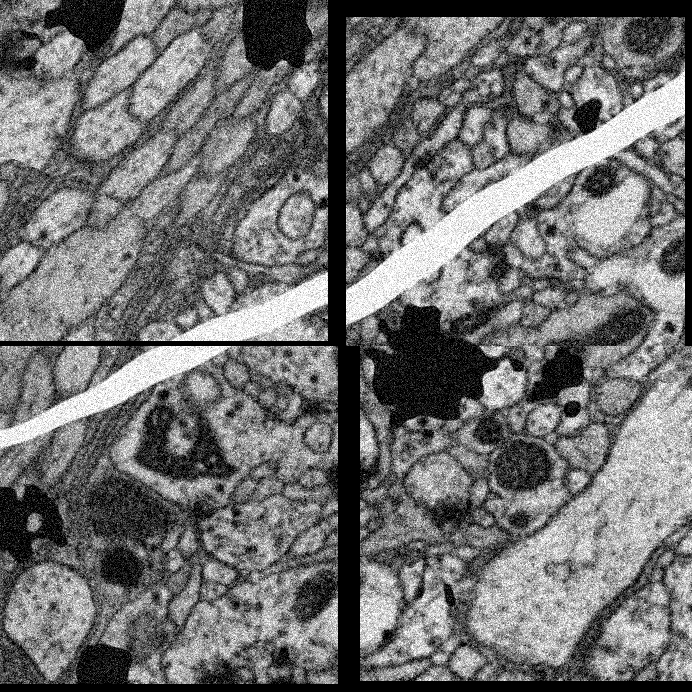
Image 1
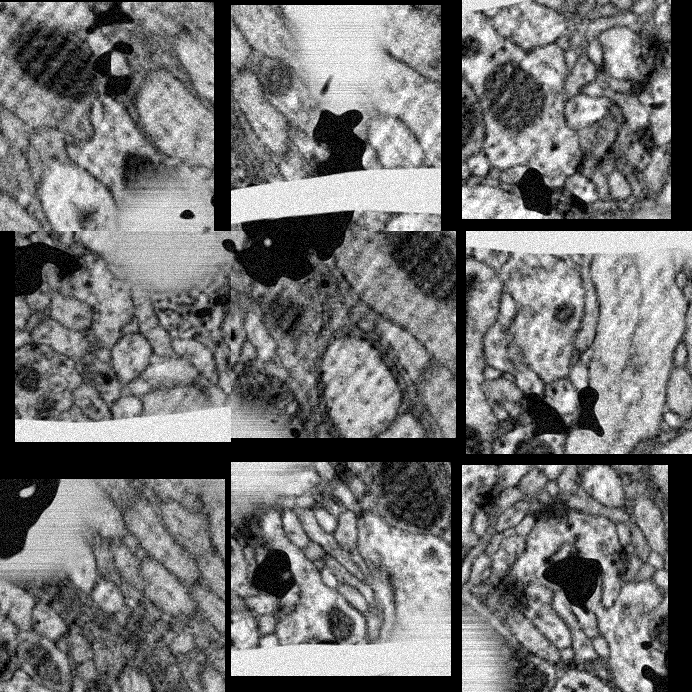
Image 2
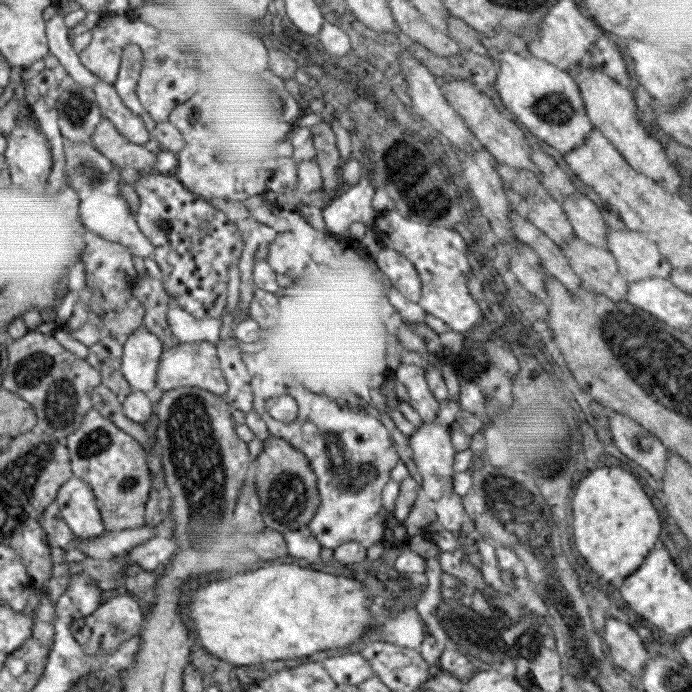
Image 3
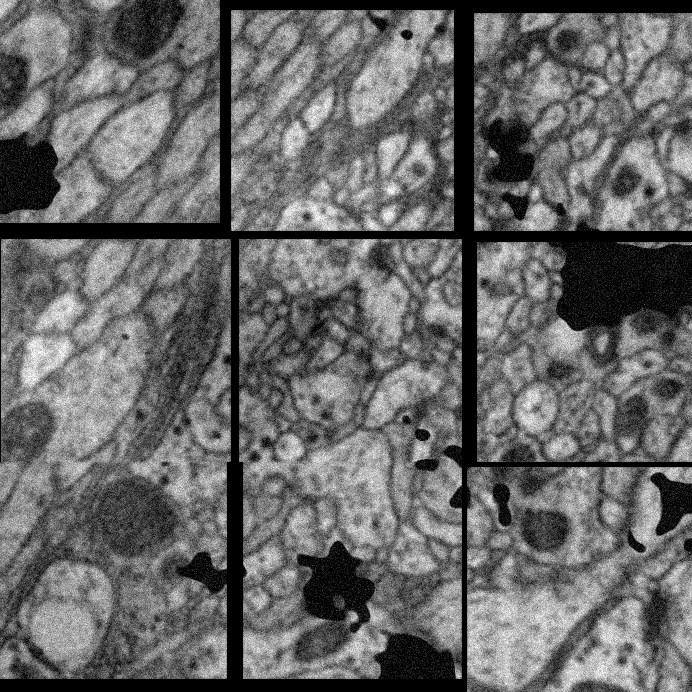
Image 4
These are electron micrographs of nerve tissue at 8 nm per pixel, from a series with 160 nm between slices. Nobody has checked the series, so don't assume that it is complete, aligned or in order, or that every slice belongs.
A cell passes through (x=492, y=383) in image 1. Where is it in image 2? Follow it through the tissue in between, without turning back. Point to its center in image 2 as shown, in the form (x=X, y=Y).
(x=130, y=357)

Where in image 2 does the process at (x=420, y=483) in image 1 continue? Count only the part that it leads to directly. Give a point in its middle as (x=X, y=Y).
(x=681, y=395)

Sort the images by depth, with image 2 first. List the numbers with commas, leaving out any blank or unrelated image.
2, 3, 4, 1

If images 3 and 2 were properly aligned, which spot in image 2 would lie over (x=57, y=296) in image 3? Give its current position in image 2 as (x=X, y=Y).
(x=52, y=312)

